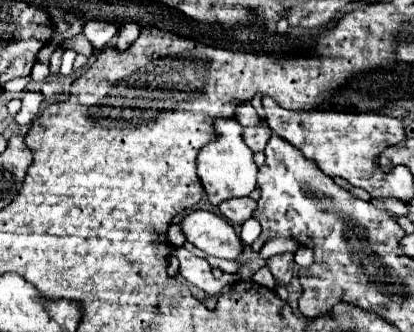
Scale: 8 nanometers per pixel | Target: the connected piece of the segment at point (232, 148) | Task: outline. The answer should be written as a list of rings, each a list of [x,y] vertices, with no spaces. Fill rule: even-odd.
[[[216,119],[214,123],[218,135],[212,139],[198,155],[198,177],[204,185],[208,201],[218,207],[220,203],[234,197],[248,197],[256,189],[256,173],[252,151],[242,139],[242,127],[236,119]]]

